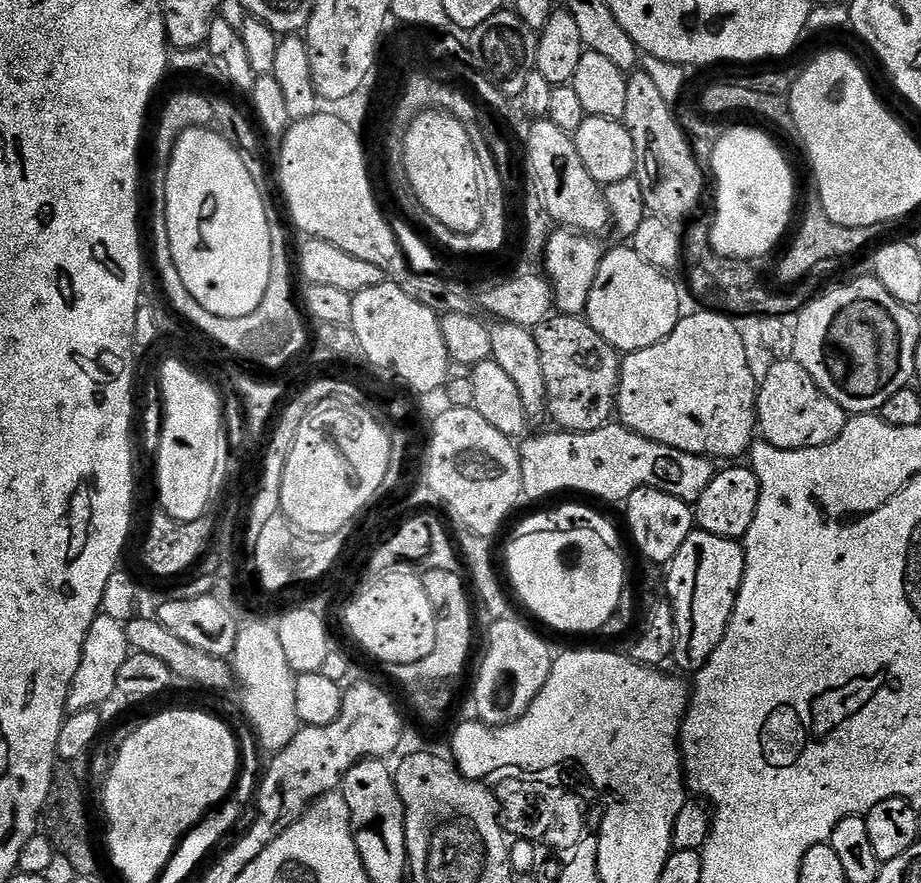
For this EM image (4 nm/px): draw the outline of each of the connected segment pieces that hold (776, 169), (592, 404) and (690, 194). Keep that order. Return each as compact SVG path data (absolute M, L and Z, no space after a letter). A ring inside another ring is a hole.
M736 126L727 128L721 133L718 145L714 148L714 154L708 161L709 167L712 167L714 180L716 182L716 212L714 214L714 222L710 224L709 229L709 245L712 244L713 250L724 260L739 260L741 262L752 262L754 258L760 258L766 255L784 236L789 224L792 212L794 210L794 198L796 196L796 184L794 182L794 174L792 168L784 156L783 152L778 148L777 144L764 132L758 128L750 126Z
M553 315L535 328L534 335L546 378L546 408L556 419L555 427L565 432L589 432L609 423L616 412L616 392L620 389L621 353L588 325L583 315Z
M643 70L628 76L626 114L622 122L630 130L630 138L634 138L635 178L642 186L645 209L658 218L684 222L704 196L704 172L700 169L703 167L688 144L673 105L664 101L650 74Z

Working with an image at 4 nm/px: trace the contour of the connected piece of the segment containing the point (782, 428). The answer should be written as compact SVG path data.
M795 358L776 360L762 376L756 393L756 422L759 435L770 446L778 446L782 450L802 450L817 448L834 442L842 434L850 419L849 413L831 400L802 370Z

